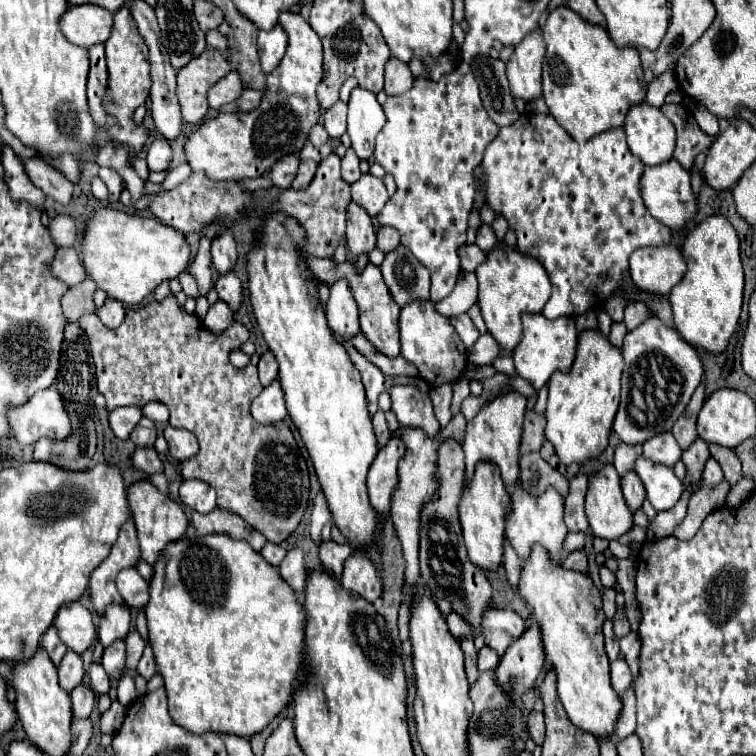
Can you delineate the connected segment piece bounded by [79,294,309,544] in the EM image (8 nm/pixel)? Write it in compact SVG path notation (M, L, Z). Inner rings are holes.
M171 294L169 298L165 298L161 304L159 302L151 302L143 308L129 308L125 312L125 320L119 328L111 330L107 328L95 314L83 314L79 318L79 326L81 330L85 332L87 336L87 342L89 342L89 348L91 348L91 354L93 354L93 362L95 362L95 376L97 376L97 390L105 396L105 406L107 410L115 410L115 408L121 408L121 406L145 406L147 402L163 402L169 412L171 412L171 418L169 418L169 424L173 428L185 428L189 432L195 434L195 438L199 440L199 452L197 456L193 456L191 460L183 460L181 462L181 476L183 480L201 480L201 482L207 482L209 486L213 486L217 490L217 506L221 510L227 510L227 512L233 512L237 516L241 516L243 520L247 520L247 524L251 524L253 528L257 528L257 532L261 532L269 542L275 542L275 544L281 544L283 540L287 540L287 536L297 528L299 520L303 518L303 512L307 508L307 502L309 502L309 472L307 472L307 464L305 464L305 458L301 456L299 448L297 448L297 442L289 430L289 426L285 422L277 422L277 424L259 424L253 420L251 416L251 402L261 393L263 386L259 384L259 378L257 378L257 366L253 364L247 364L245 368L235 368L231 362L229 362L229 352L239 348L245 340L249 340L249 332L243 324L239 322L233 322L227 332L221 332L221 334L213 334L213 332L207 332L207 328L201 324L201 320L193 314L187 314L181 306L177 306L175 302L175 296Z

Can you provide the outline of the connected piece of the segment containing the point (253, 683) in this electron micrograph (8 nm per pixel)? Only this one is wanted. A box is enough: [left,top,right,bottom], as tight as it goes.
[145,534,305,738]

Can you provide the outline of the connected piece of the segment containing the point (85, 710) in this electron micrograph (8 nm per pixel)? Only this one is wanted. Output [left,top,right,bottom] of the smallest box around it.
[71,684,95,718]

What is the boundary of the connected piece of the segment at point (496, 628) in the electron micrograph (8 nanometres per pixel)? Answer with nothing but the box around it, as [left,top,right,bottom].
[481,608,525,656]

